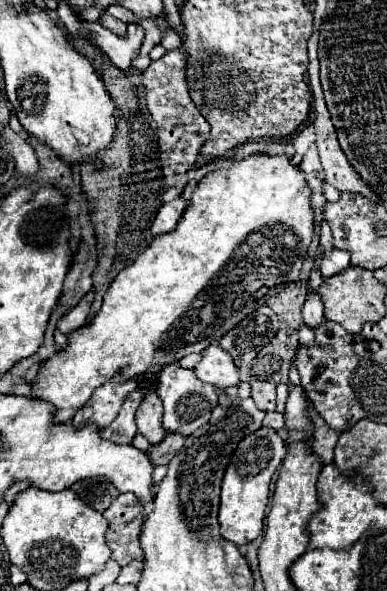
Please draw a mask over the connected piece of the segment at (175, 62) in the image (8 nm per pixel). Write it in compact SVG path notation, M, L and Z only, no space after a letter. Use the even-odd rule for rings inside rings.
M178 48L178 50L166 52L166 56L152 62L144 72L140 72L140 78L146 86L148 110L154 122L158 124L156 132L158 132L158 144L160 144L160 162L168 174L172 170L176 174L188 172L196 164L198 152L202 144L206 142L206 136L210 134L210 124L196 110L194 102L188 96L184 66L186 66L186 52Z

